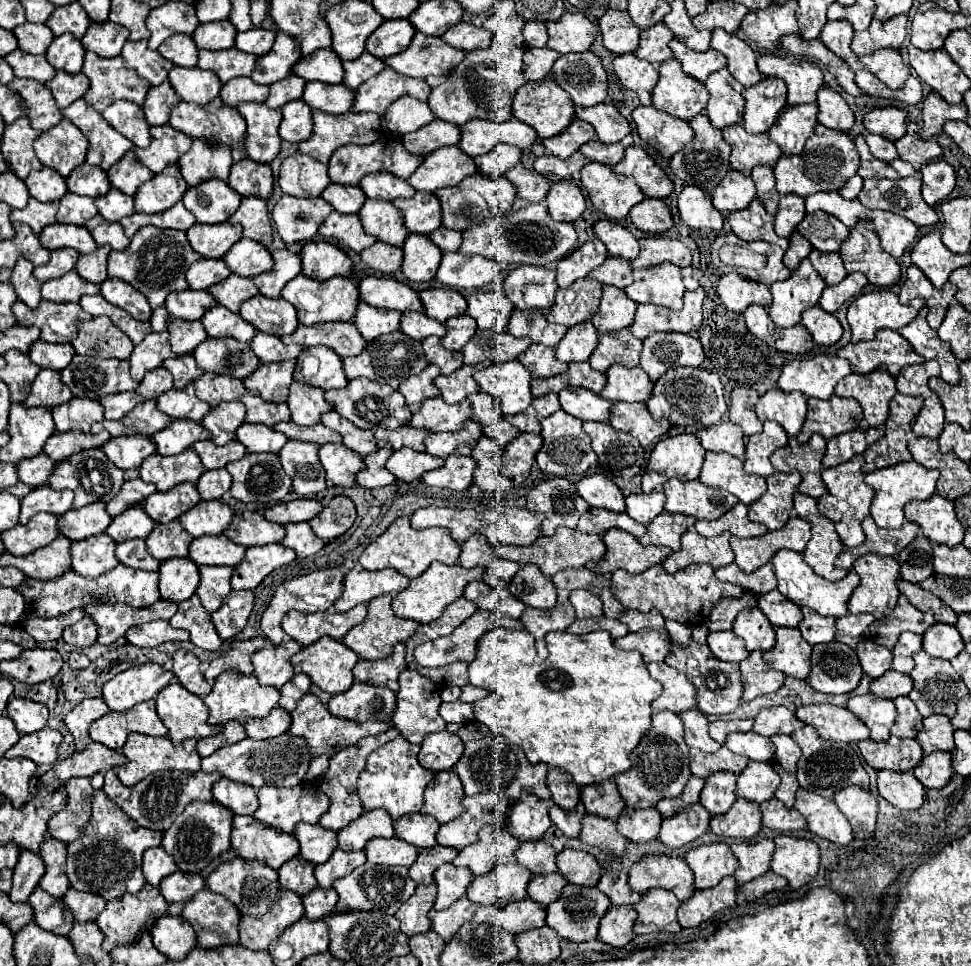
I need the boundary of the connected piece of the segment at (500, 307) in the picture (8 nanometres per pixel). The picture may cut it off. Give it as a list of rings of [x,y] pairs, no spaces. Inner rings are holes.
[[[502,286],[492,290],[476,290],[468,298],[466,314],[478,322],[480,330],[506,332],[508,320],[512,316],[512,302],[506,298]]]

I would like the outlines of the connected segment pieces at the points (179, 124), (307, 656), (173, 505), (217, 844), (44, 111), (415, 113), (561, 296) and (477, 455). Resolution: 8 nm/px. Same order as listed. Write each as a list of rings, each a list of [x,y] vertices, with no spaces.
[[[220,98],[212,100],[212,104],[206,104],[206,106],[180,102],[178,106],[174,106],[174,110],[170,114],[170,126],[176,128],[178,132],[190,136],[190,138],[206,140],[210,144],[226,144],[226,146],[230,146],[234,162],[240,162],[240,160],[246,158],[246,154],[244,154],[244,138],[246,138],[244,118],[238,114],[236,108],[228,108],[226,104],[222,104]]]
[[[320,638],[314,644],[304,646],[290,662],[296,674],[306,672],[320,690],[336,696],[354,684],[352,668],[356,666],[358,656],[338,640]]]
[[[182,482],[168,492],[154,492],[144,500],[144,510],[156,524],[176,520],[180,514],[200,502],[198,490],[190,482]]]
[[[192,802],[176,818],[176,822],[164,832],[162,848],[174,858],[180,872],[198,874],[214,858],[218,858],[222,852],[226,852],[230,848],[232,818],[234,818],[234,814],[216,802]]]
[[[14,78],[8,88],[16,94],[20,94],[22,110],[30,118],[32,126],[38,130],[48,130],[56,126],[62,120],[62,112],[52,100],[52,94],[48,88],[36,80],[30,78]]]
[[[406,96],[406,98],[396,100],[396,104],[392,108],[388,108],[388,114],[382,116],[382,128],[392,134],[398,132],[402,136],[402,134],[420,130],[422,126],[430,124],[432,120],[434,120],[434,116],[426,102]]]
[[[586,276],[582,280],[576,280],[568,288],[560,288],[556,292],[556,304],[550,308],[546,320],[552,324],[562,324],[566,328],[588,322],[598,310],[600,294],[602,286],[594,278]]]
[[[482,436],[472,450],[472,458],[476,460],[474,484],[482,492],[508,492],[512,488],[512,482],[500,472],[502,450],[494,440]]]

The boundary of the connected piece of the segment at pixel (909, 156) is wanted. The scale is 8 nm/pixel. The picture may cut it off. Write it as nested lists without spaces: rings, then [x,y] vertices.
[[[914,128],[908,130],[908,134],[900,140],[896,140],[894,144],[896,144],[898,156],[904,162],[910,162],[916,170],[920,170],[920,166],[924,162],[942,156],[942,148],[934,140],[922,140],[918,136],[918,132],[914,132]]]

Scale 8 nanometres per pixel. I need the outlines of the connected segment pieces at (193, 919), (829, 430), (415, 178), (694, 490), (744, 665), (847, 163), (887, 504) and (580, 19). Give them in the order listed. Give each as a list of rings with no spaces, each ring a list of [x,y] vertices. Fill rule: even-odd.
[[[208,888],[184,904],[182,918],[192,924],[200,948],[212,950],[226,944],[240,944],[240,914],[236,906]]]
[[[832,396],[830,400],[810,398],[808,400],[808,416],[798,442],[808,442],[812,434],[822,434],[826,440],[854,430],[862,422],[862,408],[854,398]]]
[[[444,146],[424,158],[408,178],[408,184],[418,192],[436,192],[440,188],[456,186],[472,174],[476,174],[474,160],[460,152],[458,146]]]
[[[672,478],[664,484],[664,494],[666,494],[666,504],[664,504],[666,512],[694,516],[698,520],[700,518],[718,520],[738,502],[730,492],[708,488],[698,480],[680,482]]]
[[[760,650],[752,652],[738,666],[740,666],[740,672],[742,672],[742,684],[744,684],[742,700],[744,702],[750,702],[758,696],[776,692],[778,688],[782,688],[784,678],[786,678],[782,672],[776,672],[776,670],[768,668],[768,664],[764,664]]]
[[[816,124],[814,134],[806,140],[806,146],[802,154],[798,156],[782,156],[776,166],[776,188],[782,196],[786,194],[798,194],[798,196],[810,196],[816,192],[834,192],[840,190],[858,170],[858,152],[852,142],[852,138],[846,132],[836,132],[830,128],[824,128],[822,124]]]
[[[914,460],[900,462],[900,464],[894,464],[894,466],[874,470],[870,474],[866,474],[864,480],[868,482],[868,486],[874,488],[874,500],[872,500],[872,508],[870,508],[870,514],[872,514],[874,522],[880,528],[900,528],[902,522],[904,522],[904,506],[912,500],[930,498],[936,490],[938,476],[940,476],[938,470],[928,470]]]
[[[566,12],[556,22],[546,22],[548,28],[548,48],[570,54],[588,50],[596,38],[596,24],[590,22],[584,14],[570,14]]]

